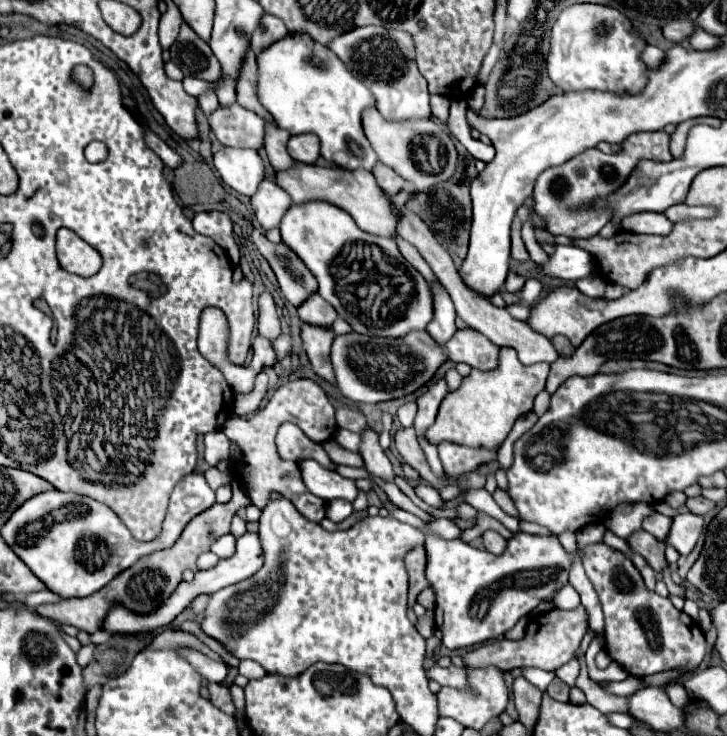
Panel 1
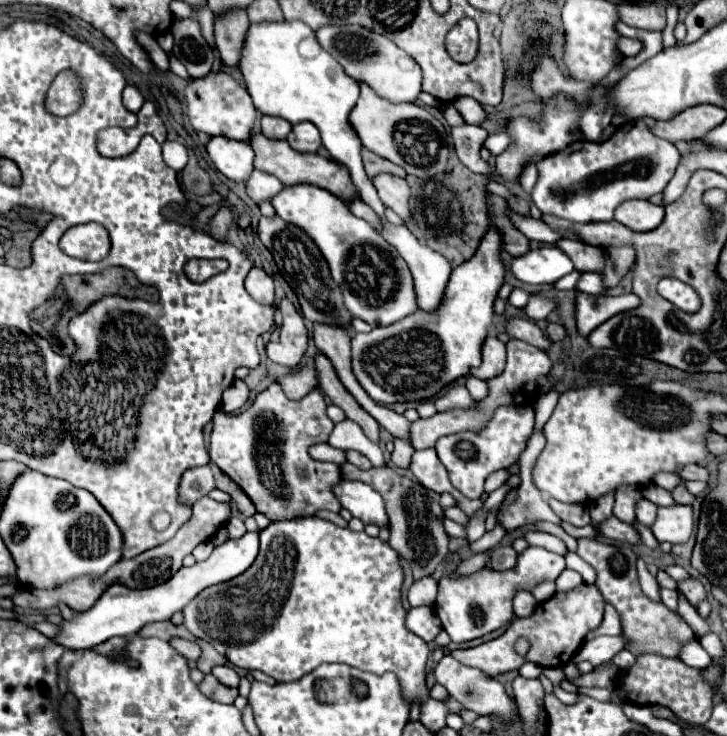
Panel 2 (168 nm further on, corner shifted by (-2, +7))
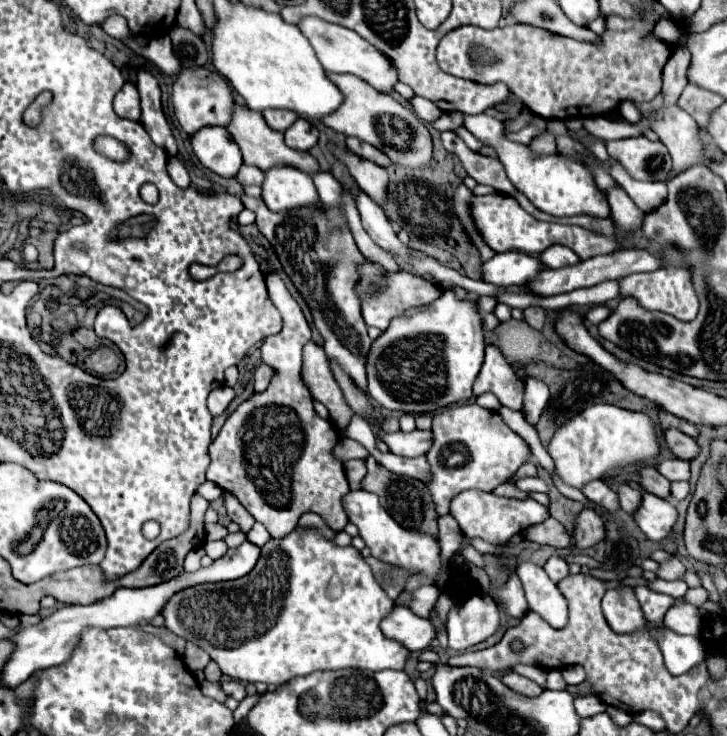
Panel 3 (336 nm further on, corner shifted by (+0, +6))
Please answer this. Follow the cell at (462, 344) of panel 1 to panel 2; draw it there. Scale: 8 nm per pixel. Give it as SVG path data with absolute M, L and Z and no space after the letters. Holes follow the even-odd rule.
M488 337L482 347L482 365L478 369L472 369L470 375L488 381L500 375L504 367L506 367L506 345L498 337Z

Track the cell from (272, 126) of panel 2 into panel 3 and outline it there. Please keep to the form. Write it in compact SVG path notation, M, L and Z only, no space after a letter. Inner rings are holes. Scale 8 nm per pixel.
M266 110L262 112L266 124L276 130L276 132L284 132L298 116L294 116L294 112L274 112L274 110Z

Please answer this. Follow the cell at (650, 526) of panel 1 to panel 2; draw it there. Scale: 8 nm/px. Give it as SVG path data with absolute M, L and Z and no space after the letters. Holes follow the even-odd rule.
M640 499L640 503L636 503L636 519L646 525L646 527L652 527L654 519L656 519L656 505L648 499Z

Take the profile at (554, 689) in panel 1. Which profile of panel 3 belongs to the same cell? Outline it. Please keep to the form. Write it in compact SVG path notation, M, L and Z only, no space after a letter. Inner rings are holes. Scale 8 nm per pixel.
M588 694L588 696L576 696L574 698L574 706L576 706L576 712L580 718L586 718L586 716L594 716L598 714L600 710L606 710L606 704L594 696L594 694Z

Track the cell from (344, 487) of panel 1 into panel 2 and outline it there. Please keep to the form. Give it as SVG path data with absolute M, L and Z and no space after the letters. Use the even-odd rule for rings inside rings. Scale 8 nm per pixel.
M340 481L340 485L334 487L334 495L342 503L344 509L352 513L352 517L360 519L364 525L376 525L376 527L390 527L384 501L380 493L376 493L368 483L362 481Z

